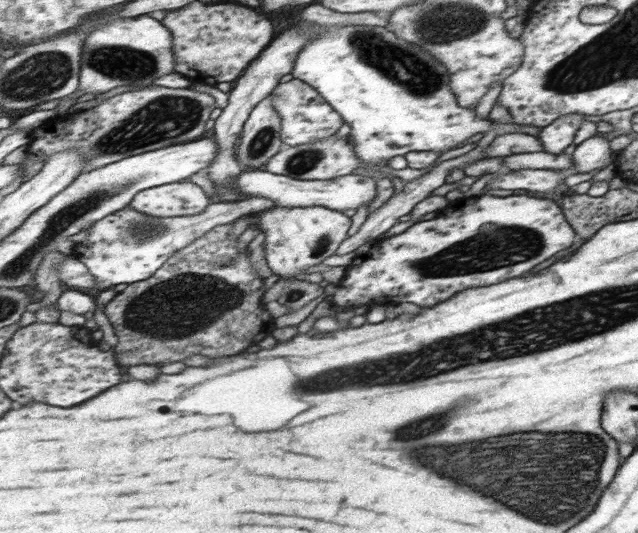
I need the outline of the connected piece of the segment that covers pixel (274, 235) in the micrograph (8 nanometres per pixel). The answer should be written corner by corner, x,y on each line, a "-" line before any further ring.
275,206
257,214
253,221
265,234
265,254
274,278
299,276
307,268
319,266
323,260
338,252
351,230
351,218
342,211
325,206

